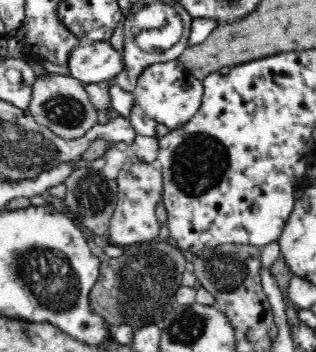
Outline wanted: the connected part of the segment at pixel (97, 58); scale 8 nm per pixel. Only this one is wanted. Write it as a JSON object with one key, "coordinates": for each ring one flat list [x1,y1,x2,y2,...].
{"coordinates":[[109,41,81,43,71,49,66,64,70,75,81,83,101,83,123,71,123,52,115,50]]}

